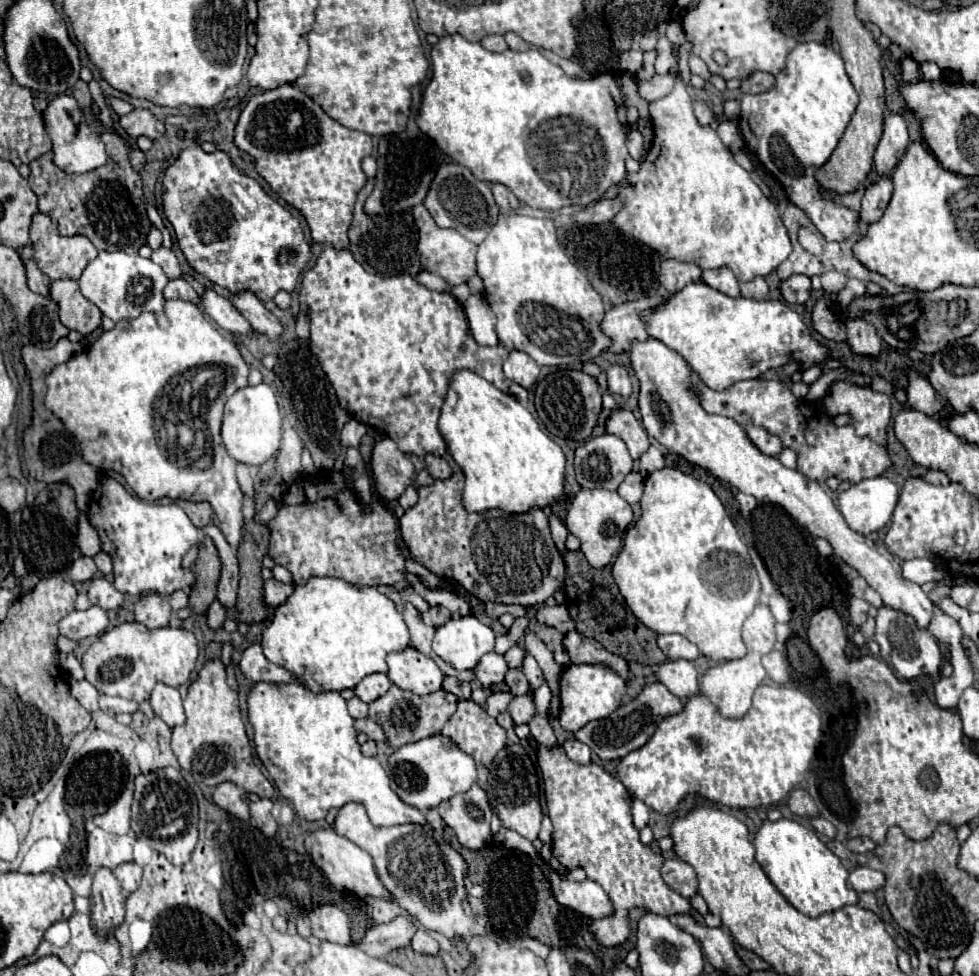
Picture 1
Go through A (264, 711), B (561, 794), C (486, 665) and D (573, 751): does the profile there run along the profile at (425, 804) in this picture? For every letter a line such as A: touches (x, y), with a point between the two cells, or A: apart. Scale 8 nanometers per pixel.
A: touches (398, 795)
B: apart
C: apart
D: apart

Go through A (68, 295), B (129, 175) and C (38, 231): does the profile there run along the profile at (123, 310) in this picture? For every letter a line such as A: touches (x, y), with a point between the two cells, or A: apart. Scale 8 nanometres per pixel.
A: touches (88, 299)
B: touches (118, 251)
C: touches (88, 263)

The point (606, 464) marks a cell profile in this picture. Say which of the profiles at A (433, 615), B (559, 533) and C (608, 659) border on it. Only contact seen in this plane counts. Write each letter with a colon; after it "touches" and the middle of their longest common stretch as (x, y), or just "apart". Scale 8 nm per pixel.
A: apart
B: apart
C: apart

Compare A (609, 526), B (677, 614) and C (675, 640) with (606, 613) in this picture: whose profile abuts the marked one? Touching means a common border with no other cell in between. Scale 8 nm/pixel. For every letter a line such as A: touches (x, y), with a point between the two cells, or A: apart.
A: touches (589, 563)
B: touches (620, 593)
C: touches (660, 648)

